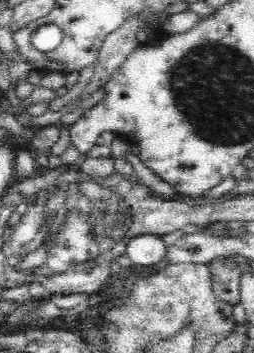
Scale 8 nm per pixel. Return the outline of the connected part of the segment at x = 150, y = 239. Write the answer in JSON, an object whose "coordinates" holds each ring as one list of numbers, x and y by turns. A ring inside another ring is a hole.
{"coordinates":[[140,234,132,238,125,253,133,262,133,266,147,267,162,262,168,248,161,237,156,234]]}

